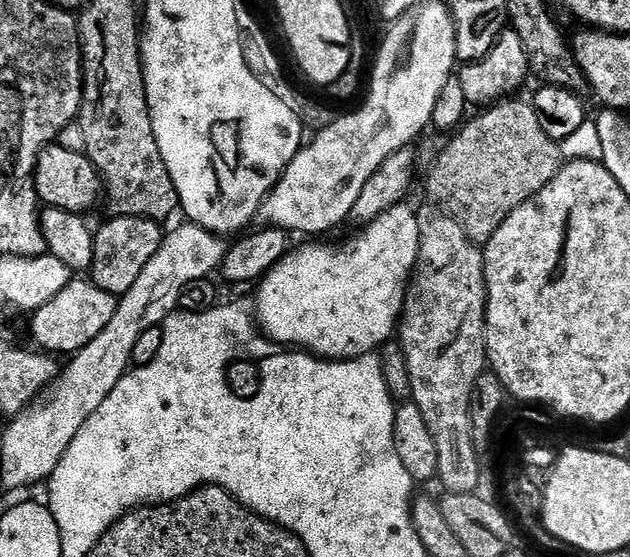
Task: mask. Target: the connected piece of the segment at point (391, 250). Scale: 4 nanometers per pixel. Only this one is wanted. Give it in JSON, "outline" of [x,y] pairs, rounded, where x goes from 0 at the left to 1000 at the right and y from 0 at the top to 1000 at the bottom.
{"outline":[[[640,363],[613,377],[567,415],[567,424],[549,438],[483,438],[478,445],[465,443],[411,504],[410,582],[417,598],[444,621],[475,621],[516,646],[560,646],[563,639],[595,634],[617,616],[635,580],[641,531],[660,487],[667,440],[665,386],[662,375],[646,370]]]}

